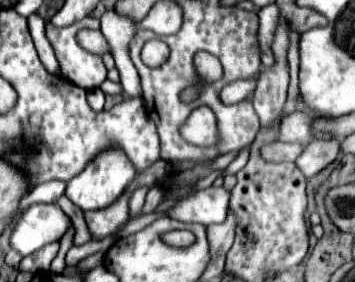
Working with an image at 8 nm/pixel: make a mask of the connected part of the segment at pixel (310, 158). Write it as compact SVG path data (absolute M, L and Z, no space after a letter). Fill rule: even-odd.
M315 139L313 143L303 147L303 153L295 161L297 167L303 171L305 177L317 175L321 169L325 169L331 161L337 159L339 153L339 139Z

